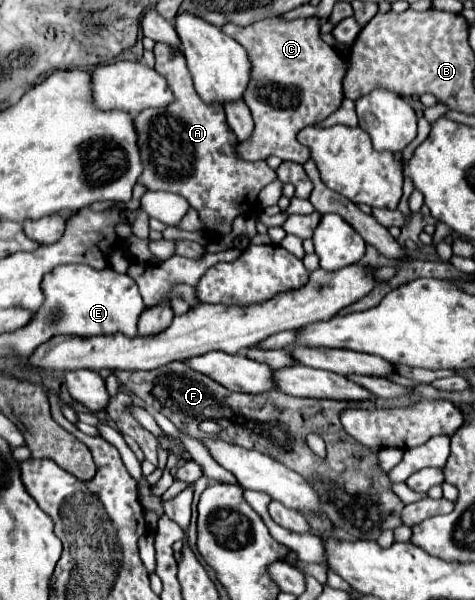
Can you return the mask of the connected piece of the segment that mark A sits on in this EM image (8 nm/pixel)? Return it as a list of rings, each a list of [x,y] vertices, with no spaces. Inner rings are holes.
[[[156,43],[154,55],[154,69],[168,79],[176,101],[162,111],[146,109],[134,117],[140,157],[144,163],[144,173],[138,181],[150,191],[170,191],[182,195],[188,205],[198,211],[208,231],[224,237],[232,231],[234,217],[254,213],[258,193],[276,179],[276,171],[268,167],[266,161],[246,163],[236,157],[234,147],[238,141],[226,125],[222,105],[206,105],[198,93],[194,93],[192,77],[180,49]]]

